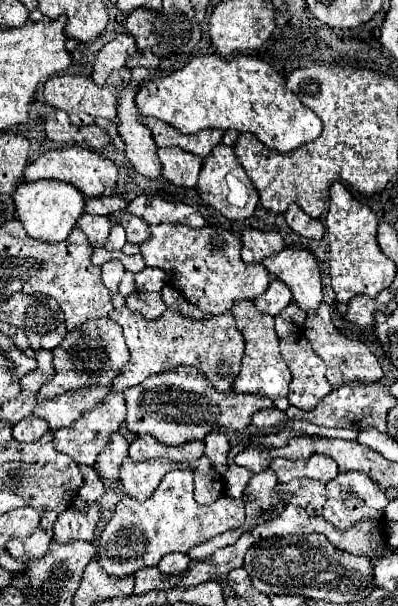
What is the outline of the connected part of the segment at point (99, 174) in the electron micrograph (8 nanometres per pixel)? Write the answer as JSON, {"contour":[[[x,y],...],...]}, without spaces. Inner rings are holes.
{"contour":[[[65,146],[65,148],[49,150],[49,152],[41,154],[33,164],[29,164],[25,168],[23,180],[27,180],[27,182],[61,180],[61,182],[67,182],[67,184],[75,186],[81,194],[93,198],[93,196],[101,196],[105,190],[115,188],[115,184],[117,184],[117,166],[109,158],[103,158],[99,152],[81,148],[81,146]]]}

